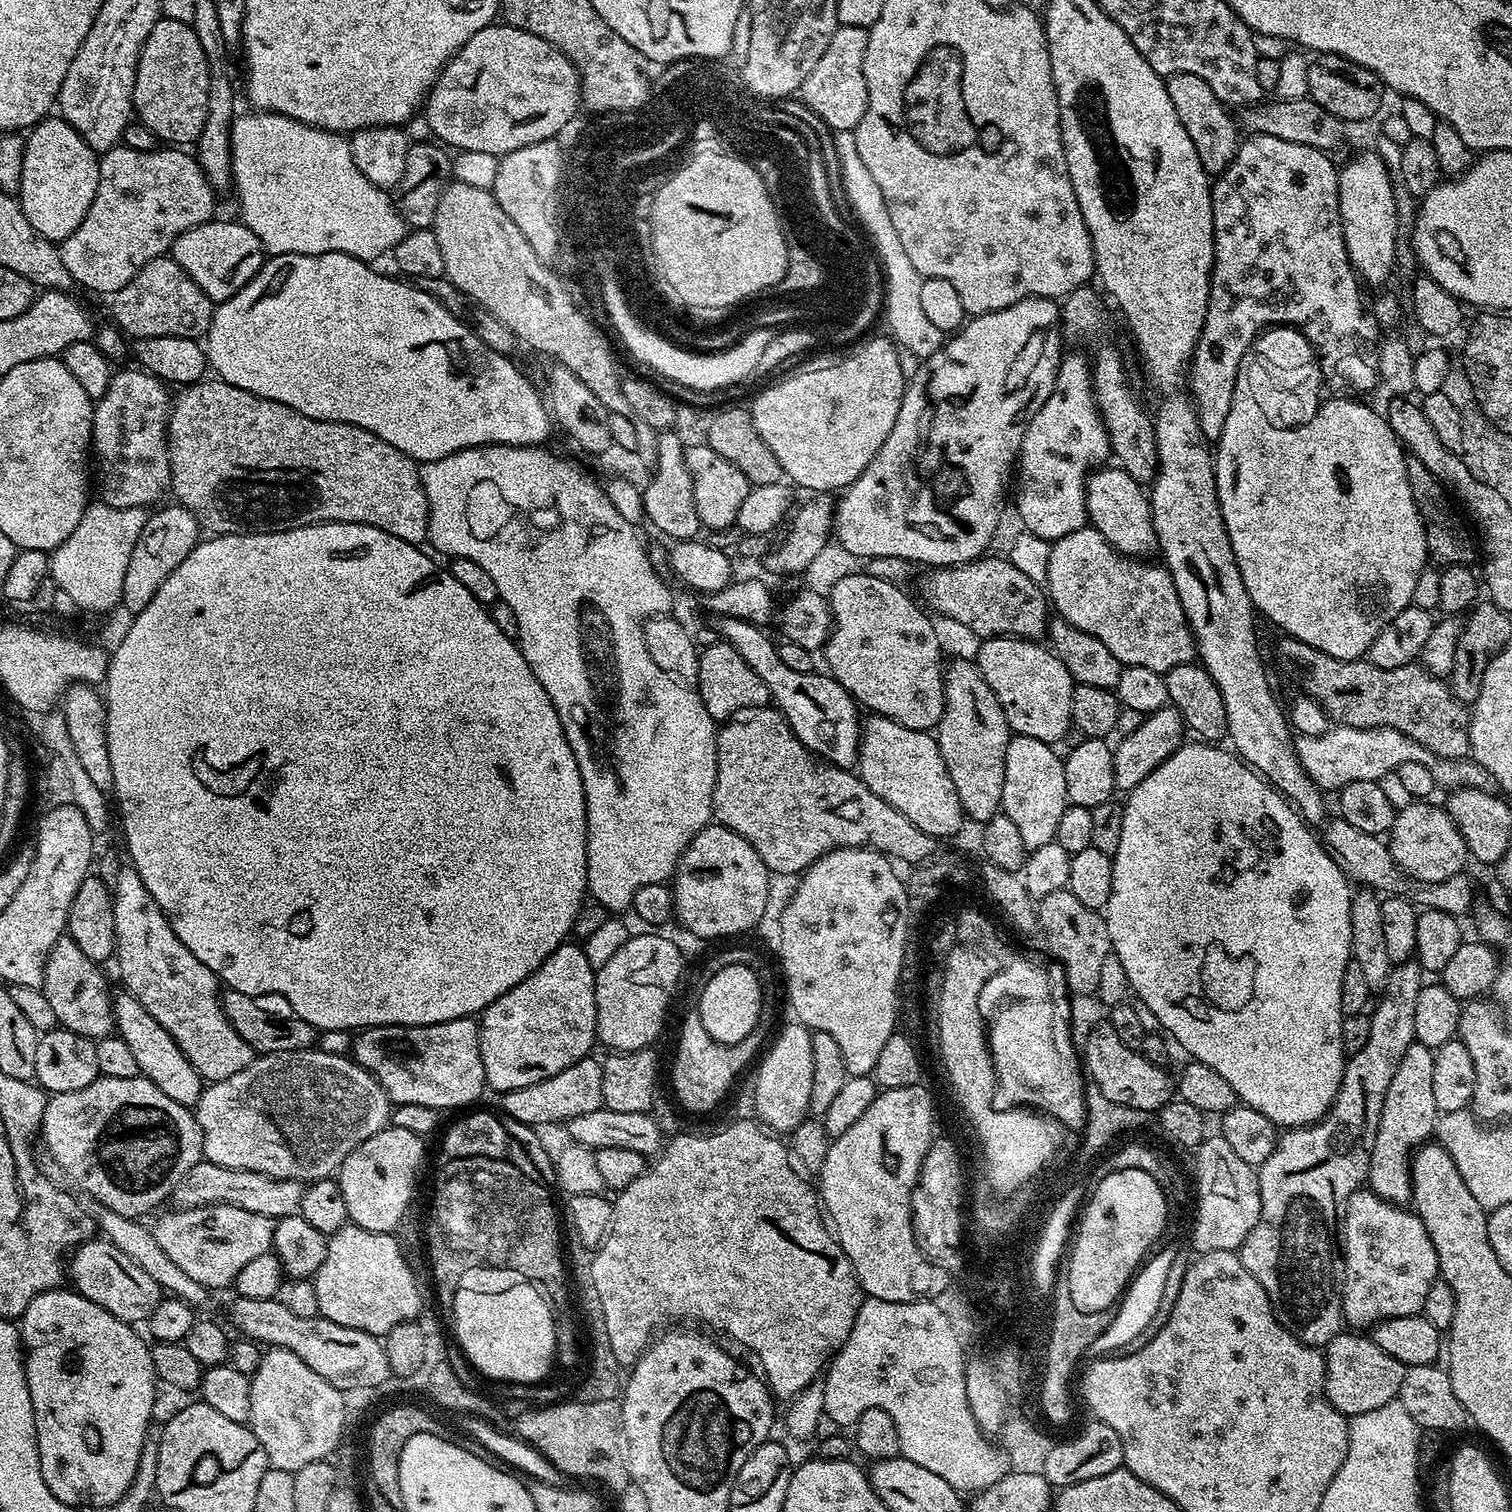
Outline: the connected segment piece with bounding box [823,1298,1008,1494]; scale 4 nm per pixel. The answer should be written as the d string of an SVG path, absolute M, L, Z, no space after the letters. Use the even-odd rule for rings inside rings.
M865 1299L852 1333L827 1365L823 1415L836 1424L852 1426L866 1410L886 1410L886 1414L894 1418L894 1426L898 1426L900 1455L910 1462L918 1462L918 1466L926 1466L926 1470L938 1474L938 1478L946 1478L961 1494L982 1492L1008 1473L1004 1471L1004 1457L997 1455L997 1445L974 1422L966 1398L964 1350L965 1345L954 1336L950 1322L931 1299L912 1300L909 1304Z

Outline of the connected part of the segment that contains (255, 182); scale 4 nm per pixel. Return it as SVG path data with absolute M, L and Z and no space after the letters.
M257 111L256 116L235 117L235 123L232 125L232 180L234 181L234 189L236 188L236 196L240 199L240 212L242 215L242 223L250 230L254 230L254 234L260 239L264 245L265 253L281 256L289 252L290 254L306 254L307 256L321 256L327 252L341 252L347 256L353 256L356 260L365 262L376 262L379 256L386 257L395 249L406 235L406 225L404 219L396 210L396 205L390 199L389 193L385 189L374 186L366 178L366 174L362 174L362 170L358 170L358 166L354 162L352 153L347 143L340 144L341 137L336 134L330 134L325 128L315 128L313 124L303 124L300 120L295 120L289 116L279 116L276 112Z

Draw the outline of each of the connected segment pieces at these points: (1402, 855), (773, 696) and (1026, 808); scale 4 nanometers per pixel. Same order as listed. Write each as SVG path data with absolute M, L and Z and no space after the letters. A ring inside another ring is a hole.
M1413 802L1399 809L1387 837L1388 853L1397 866L1413 881L1421 884L1437 884L1451 876L1459 876L1465 871L1464 863L1469 863L1470 853L1458 826L1448 817L1447 811L1432 802Z
M722 616L718 620L721 637L734 650L738 650L738 654L742 654L742 662L746 662L746 666L750 666L750 670L754 670L762 682L766 682L771 703L784 713L792 733L807 746L809 752L838 768L855 769L860 759L862 735L861 709L856 701L831 675L819 676L816 670L795 672L782 666L782 658L778 658L778 647L772 644L764 630L751 620L739 620L733 616Z
M1018 735L1011 737L1006 750L1002 812L1010 818L1010 822L1014 822L1015 828L1022 834L1022 842L1030 850L1055 841L1058 822L1068 809L1064 761L1056 750L1053 745L1038 738Z

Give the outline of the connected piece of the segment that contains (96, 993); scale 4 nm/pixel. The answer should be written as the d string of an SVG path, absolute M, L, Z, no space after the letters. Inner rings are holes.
M67 934L61 936L53 946L44 964L42 991L46 1002L50 1002L57 1021L80 1036L99 1038L109 1035L114 1028L114 996L108 993L108 984L100 968L97 961L86 958L86 954L78 950L78 946Z

